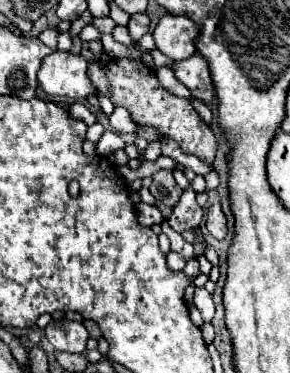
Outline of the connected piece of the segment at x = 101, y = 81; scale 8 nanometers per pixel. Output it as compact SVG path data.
M118 58L118 60L110 60L108 64L100 64L100 62L90 64L88 72L90 72L92 84L102 94L112 96L110 100L114 102L114 106L126 108L136 124L154 126L164 138L174 138L180 144L184 154L194 154L200 160L212 164L212 160L216 156L216 150L218 150L218 144L216 144L216 138L214 138L212 130L196 114L190 100L188 98L178 98L178 96L166 92L160 86L160 82L156 80L152 68L148 68L144 62Z

